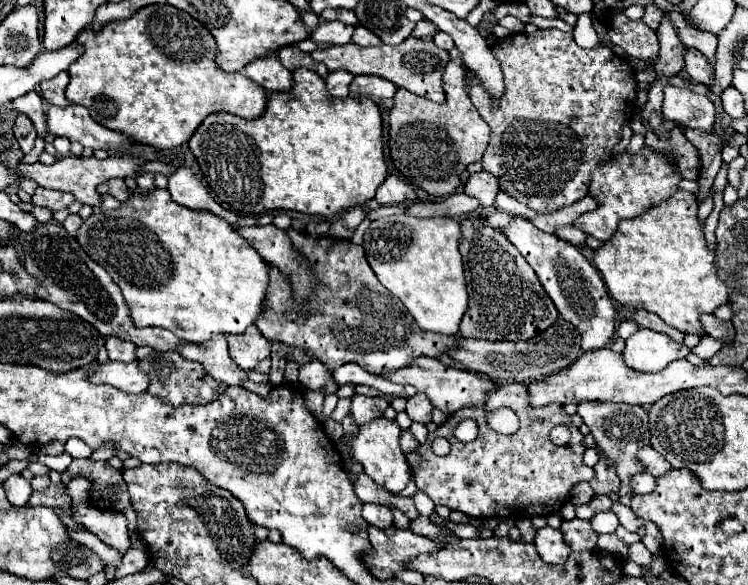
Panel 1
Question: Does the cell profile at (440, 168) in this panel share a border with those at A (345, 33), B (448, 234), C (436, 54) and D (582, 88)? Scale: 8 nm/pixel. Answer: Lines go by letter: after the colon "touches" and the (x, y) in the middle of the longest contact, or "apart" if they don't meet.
A: apart
B: apart
C: touches (427, 98)
D: touches (479, 115)

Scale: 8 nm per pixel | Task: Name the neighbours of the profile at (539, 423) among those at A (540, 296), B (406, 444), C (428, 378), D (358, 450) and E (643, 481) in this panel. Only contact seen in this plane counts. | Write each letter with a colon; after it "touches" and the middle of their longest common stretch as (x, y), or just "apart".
A: apart
B: touches (412, 451)
C: touches (475, 404)
D: touches (408, 462)
E: apart

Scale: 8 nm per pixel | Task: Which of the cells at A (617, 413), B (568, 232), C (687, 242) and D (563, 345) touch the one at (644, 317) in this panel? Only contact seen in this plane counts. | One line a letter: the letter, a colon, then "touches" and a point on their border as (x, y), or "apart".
A: apart
B: apart
C: touches (660, 318)
D: apart

